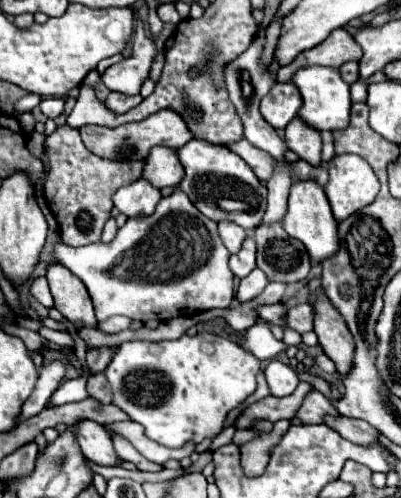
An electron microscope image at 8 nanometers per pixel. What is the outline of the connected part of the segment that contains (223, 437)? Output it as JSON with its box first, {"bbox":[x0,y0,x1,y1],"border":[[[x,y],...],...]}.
{"bbox":[209,420,235,452],"border":[[[235,420],[229,424],[229,426],[225,426],[225,430],[211,442],[211,446],[209,446],[209,452],[215,452],[215,450],[219,450],[221,446],[225,446],[225,444],[229,444],[231,440],[233,440],[233,434],[235,434]]]}

